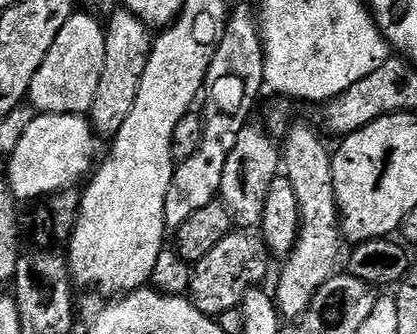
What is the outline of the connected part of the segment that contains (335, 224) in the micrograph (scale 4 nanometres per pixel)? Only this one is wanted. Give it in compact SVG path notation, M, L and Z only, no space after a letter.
M296 124L287 129L288 137L282 140L282 172L287 176L300 207L300 233L296 245L283 261L280 281L276 284L274 299L284 318L299 318L307 312L314 294L331 276L337 275L336 263L341 263L340 212L336 209L336 195L332 185L332 157L330 148L308 124Z

